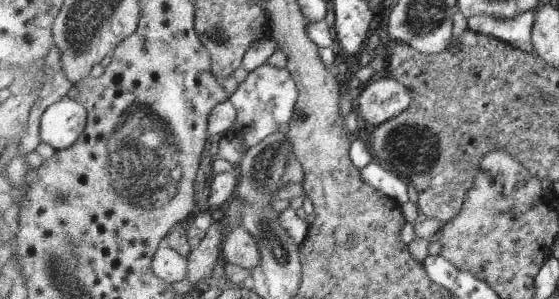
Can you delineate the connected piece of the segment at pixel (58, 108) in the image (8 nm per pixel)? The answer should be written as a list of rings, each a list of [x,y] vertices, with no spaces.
[[[70,96],[52,104],[42,116],[42,140],[56,150],[75,146],[89,124],[89,110]]]

